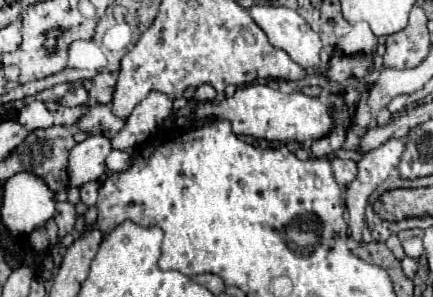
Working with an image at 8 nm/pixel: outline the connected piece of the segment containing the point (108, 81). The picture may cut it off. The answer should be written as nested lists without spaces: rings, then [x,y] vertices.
[[[98,73],[92,79],[92,87],[88,91],[88,95],[92,99],[96,99],[98,103],[110,103],[112,101],[112,93],[116,87],[116,73]]]

